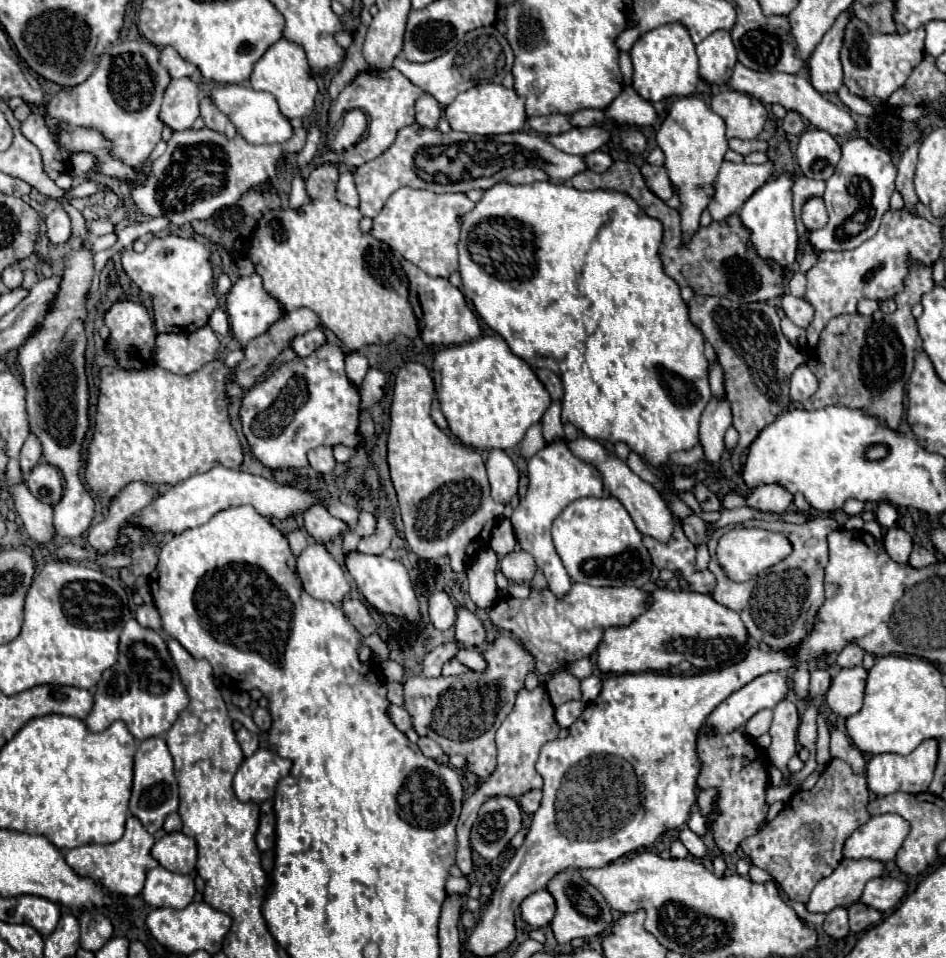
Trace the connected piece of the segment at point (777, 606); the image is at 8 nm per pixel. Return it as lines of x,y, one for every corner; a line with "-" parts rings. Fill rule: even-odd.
815,517
813,521
807,521
803,525
793,525
793,523
783,523
783,521
767,523
767,521
757,521
757,519
745,521
743,525
745,527
759,527
759,529
767,529
767,531
775,531
775,533
785,535
789,539
793,551
787,559
772,566
771,573
765,573
765,575
755,577
745,583
737,583
725,575
725,571
721,569
721,565
715,557
715,547
717,547
719,537
725,535
731,527
717,529
713,539
709,541
709,553
711,553
709,569
717,577
717,587
713,591
713,599
719,601
721,605
733,609
747,625
749,635
753,639
757,639
759,643
765,643
771,649
793,651
793,647
797,647
813,629
815,615
825,601
823,569
827,565
827,535
835,529
839,529
839,525
833,517
-
789,569
801,569
803,573
789,573

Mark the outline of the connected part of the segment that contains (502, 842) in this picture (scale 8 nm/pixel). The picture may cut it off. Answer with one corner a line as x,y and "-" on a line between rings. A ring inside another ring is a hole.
491,797
487,803
483,803
483,807
479,809
479,817
473,823
473,829
471,829
471,847
485,861
493,861
509,845
509,841
513,839
513,835
521,827
523,827
523,819
521,819
521,807
517,805
517,801
511,799
511,797

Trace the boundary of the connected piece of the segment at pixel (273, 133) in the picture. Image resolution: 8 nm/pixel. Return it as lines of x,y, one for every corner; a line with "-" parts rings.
219,85
213,89
213,101
249,143
285,143
293,135
291,121
279,111
275,97
267,91
255,91
245,85

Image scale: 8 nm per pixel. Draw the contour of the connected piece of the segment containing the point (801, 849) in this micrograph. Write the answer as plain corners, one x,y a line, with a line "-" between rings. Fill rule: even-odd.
831,759
815,787
807,791
795,791
787,805
791,811
781,811
759,833
743,839
741,849
755,867
775,877
791,901
807,905
813,887
823,877
829,877
829,873
833,873
841,863
841,851
847,837
871,819
867,813
867,803
867,779
855,775
845,761

